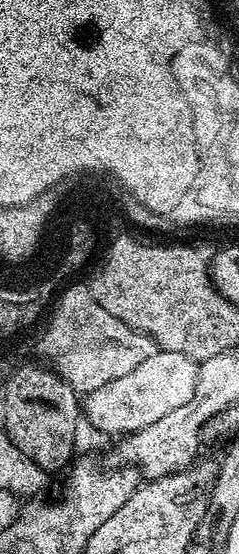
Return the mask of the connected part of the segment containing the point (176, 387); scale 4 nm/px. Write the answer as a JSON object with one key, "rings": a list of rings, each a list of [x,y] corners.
{"rings":[[[160,350],[128,374],[85,393],[80,400],[80,412],[107,437],[121,438],[136,430],[144,430],[144,426],[152,426],[152,422],[184,406],[184,402],[192,398],[197,377],[198,364],[192,358]]]}

